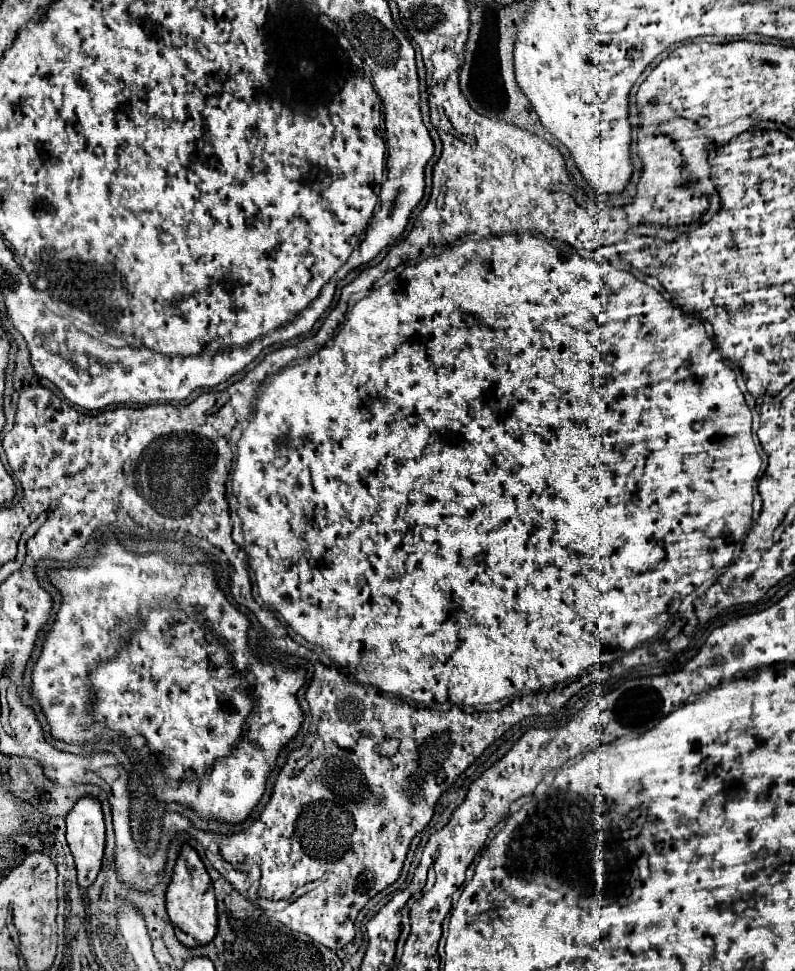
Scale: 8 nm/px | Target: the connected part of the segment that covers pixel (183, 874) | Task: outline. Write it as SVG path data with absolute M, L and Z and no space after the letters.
M184 845L182 851L178 853L170 885L166 889L166 911L170 915L170 921L174 923L176 937L182 945L196 947L196 945L206 945L214 939L218 917L216 917L216 899L212 881L196 849L192 849L190 845Z

